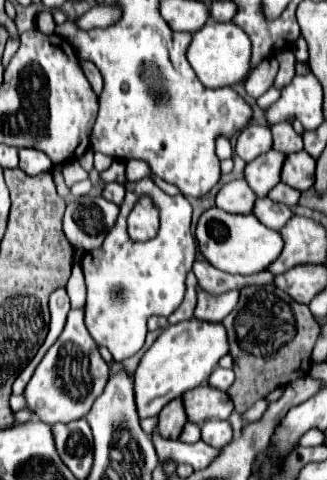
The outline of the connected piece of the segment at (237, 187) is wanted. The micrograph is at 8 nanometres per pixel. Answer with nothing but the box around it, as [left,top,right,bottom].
[215,179,257,213]

